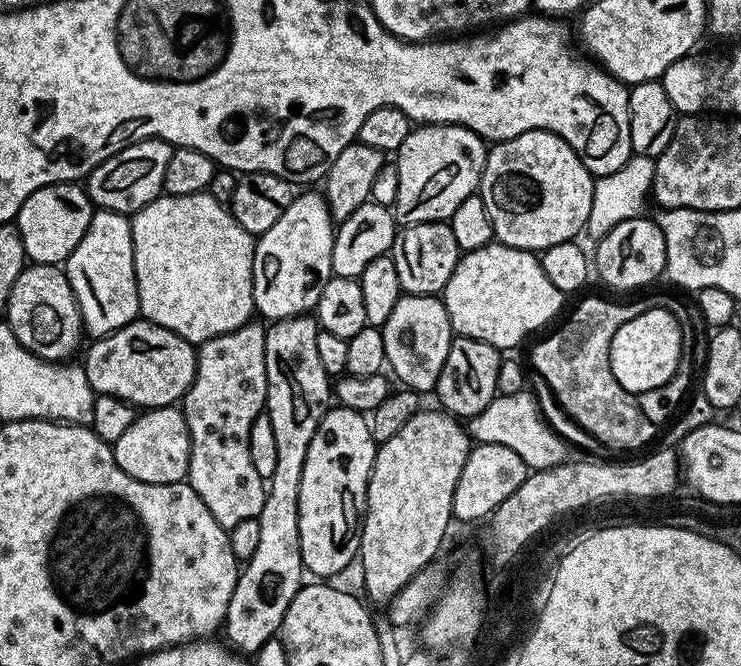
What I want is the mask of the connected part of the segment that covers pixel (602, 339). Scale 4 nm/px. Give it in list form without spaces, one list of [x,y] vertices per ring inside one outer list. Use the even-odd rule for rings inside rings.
[[[588,296],[569,314],[568,321],[557,332],[550,333],[532,348],[532,364],[556,395],[561,410],[598,443],[609,444],[612,448],[640,448],[650,443],[652,435],[658,432],[657,425],[642,414],[636,396],[614,378],[610,366],[614,334],[644,310],[645,305],[636,300],[629,304],[615,304],[600,296]]]

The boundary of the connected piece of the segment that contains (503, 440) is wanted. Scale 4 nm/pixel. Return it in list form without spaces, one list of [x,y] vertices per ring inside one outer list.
[[[525,390],[509,396],[497,395],[486,410],[467,421],[468,434],[476,444],[497,443],[498,446],[514,450],[522,462],[526,462],[529,470],[553,468],[565,463],[568,448],[563,438],[540,417],[540,408],[530,392]]]

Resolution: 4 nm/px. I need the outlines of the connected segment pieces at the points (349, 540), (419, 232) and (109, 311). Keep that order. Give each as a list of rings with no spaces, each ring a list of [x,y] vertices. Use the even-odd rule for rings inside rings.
[[[329,407],[318,422],[306,464],[302,466],[302,486],[298,486],[298,538],[302,562],[316,578],[332,578],[353,567],[360,550],[360,525],[368,479],[378,445],[370,434],[368,416],[349,408]]]
[[[443,220],[422,222],[401,227],[396,234],[390,253],[394,266],[398,266],[398,282],[401,293],[410,296],[436,296],[443,293],[454,266],[462,255],[458,242],[454,242],[451,223]]]
[[[93,211],[82,242],[74,246],[62,265],[80,311],[80,322],[89,337],[109,336],[140,316],[140,299],[134,270],[132,221],[125,213]]]

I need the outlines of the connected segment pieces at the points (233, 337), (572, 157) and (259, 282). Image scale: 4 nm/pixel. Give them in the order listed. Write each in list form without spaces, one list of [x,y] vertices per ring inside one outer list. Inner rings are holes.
[[[246,322],[241,328],[210,338],[199,345],[196,377],[182,401],[190,430],[190,462],[186,483],[206,502],[206,510],[226,530],[247,520],[255,521],[262,510],[266,482],[254,470],[250,458],[250,426],[268,403],[265,325]]]
[[[534,130],[518,134],[518,138],[493,143],[488,148],[478,194],[482,202],[486,202],[492,235],[499,243],[539,254],[550,246],[558,246],[567,240],[575,241],[576,235],[585,231],[593,183],[594,177],[580,161],[580,155],[562,137],[555,136],[553,132]]]
[[[304,190],[293,195],[286,214],[270,226],[262,235],[255,237],[254,274],[250,277],[252,303],[257,313],[265,316],[265,321],[288,320],[292,316],[311,313],[326,282],[331,280],[332,237],[334,221],[328,203],[316,190]]]

